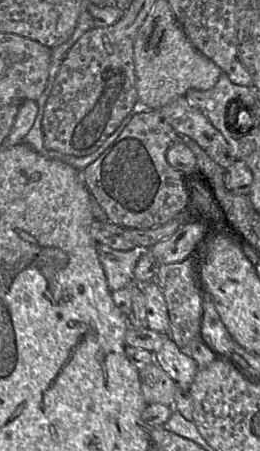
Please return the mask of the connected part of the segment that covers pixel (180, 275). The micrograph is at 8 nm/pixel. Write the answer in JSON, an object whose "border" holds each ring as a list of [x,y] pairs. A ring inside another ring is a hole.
{"border":[[[190,258],[178,263],[160,265],[154,280],[162,291],[169,314],[168,334],[178,348],[189,354],[189,344],[200,333],[200,295],[194,285]]]}

